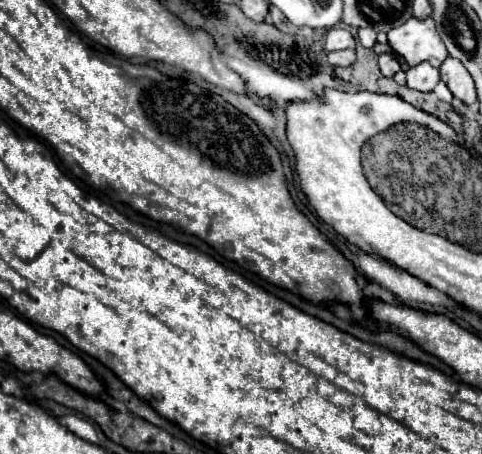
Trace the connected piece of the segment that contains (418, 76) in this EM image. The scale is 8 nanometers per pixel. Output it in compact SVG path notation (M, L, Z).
M420 62L412 70L408 70L406 76L408 76L408 88L420 90L420 92L430 92L440 82L438 68L434 68L428 62Z

